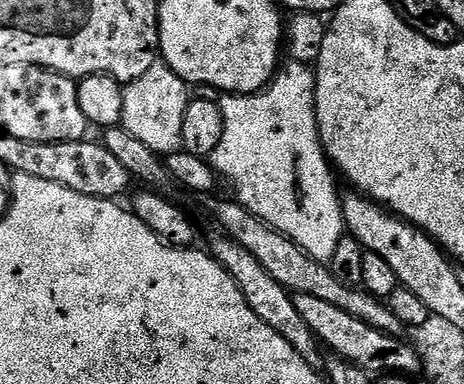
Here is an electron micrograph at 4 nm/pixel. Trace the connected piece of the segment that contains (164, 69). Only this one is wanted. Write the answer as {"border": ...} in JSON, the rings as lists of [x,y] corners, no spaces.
{"border":[[[158,62],[142,74],[142,78],[134,78],[124,85],[122,98],[122,118],[120,124],[127,132],[134,134],[143,144],[150,146],[162,158],[181,151],[182,121],[186,114],[186,106],[190,99],[189,85],[169,64]]]}

